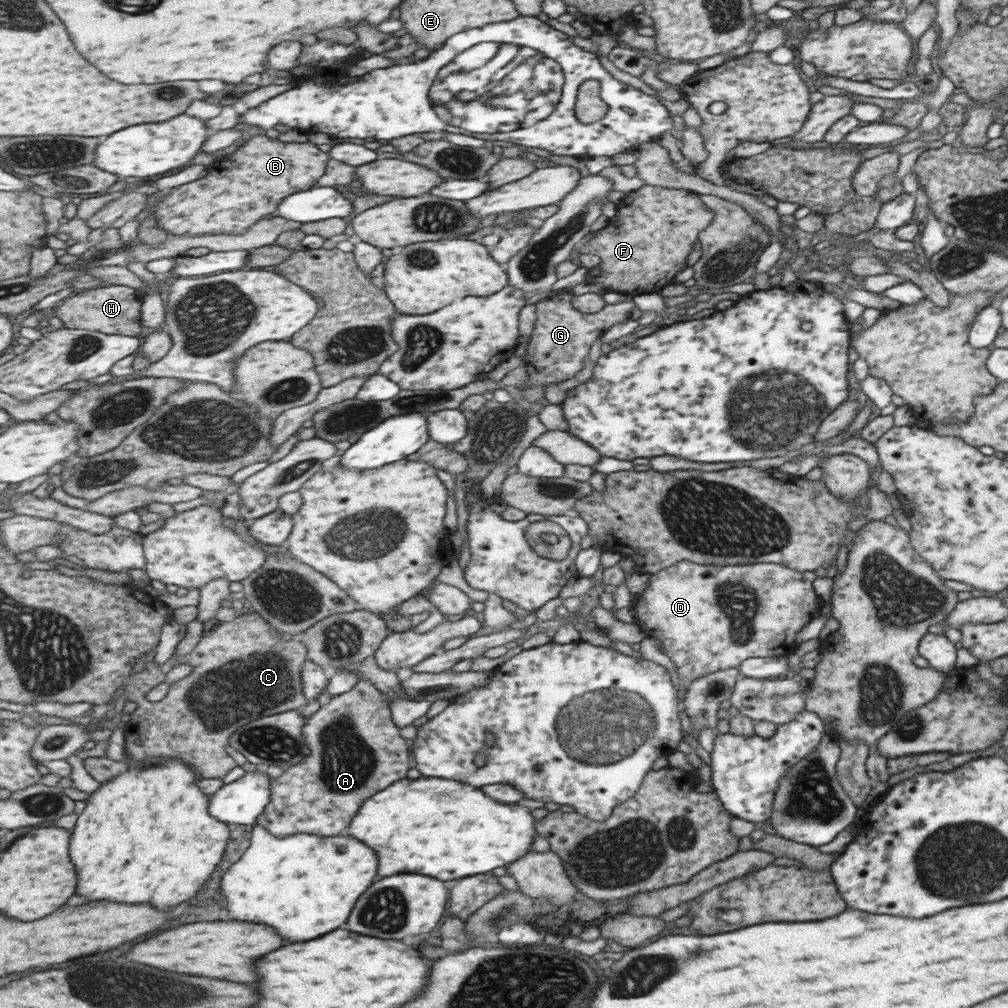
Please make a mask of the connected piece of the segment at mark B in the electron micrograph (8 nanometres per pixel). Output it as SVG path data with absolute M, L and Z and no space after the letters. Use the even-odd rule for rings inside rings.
M255 135L235 154L213 161L213 170L204 178L167 190L150 214L157 215L157 225L168 234L242 233L267 214L277 212L279 203L287 196L315 187L326 173L330 159L330 153L323 152L313 142L281 142L266 135ZM243 170L249 174L249 180L245 178L245 184L237 184L237 178L243 178Z

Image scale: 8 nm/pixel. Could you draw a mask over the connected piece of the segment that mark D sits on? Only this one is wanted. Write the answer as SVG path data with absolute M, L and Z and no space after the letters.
M687 560L648 574L647 585L634 600L634 622L649 636L660 642L663 653L675 665L682 690L689 681L707 673L739 667L751 657L781 657L797 652L797 631L815 620L823 601L815 594L813 572L797 571L777 563L749 566L699 566Z

